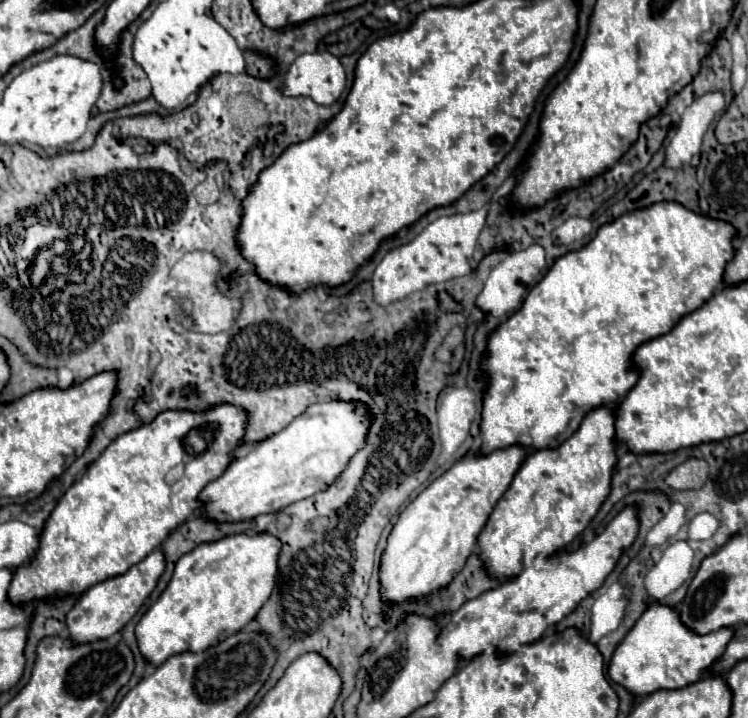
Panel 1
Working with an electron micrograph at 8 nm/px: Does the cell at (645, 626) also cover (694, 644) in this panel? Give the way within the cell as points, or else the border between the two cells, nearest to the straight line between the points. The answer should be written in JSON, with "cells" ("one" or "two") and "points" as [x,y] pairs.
{"cells":"one","points":[[688,639]]}

